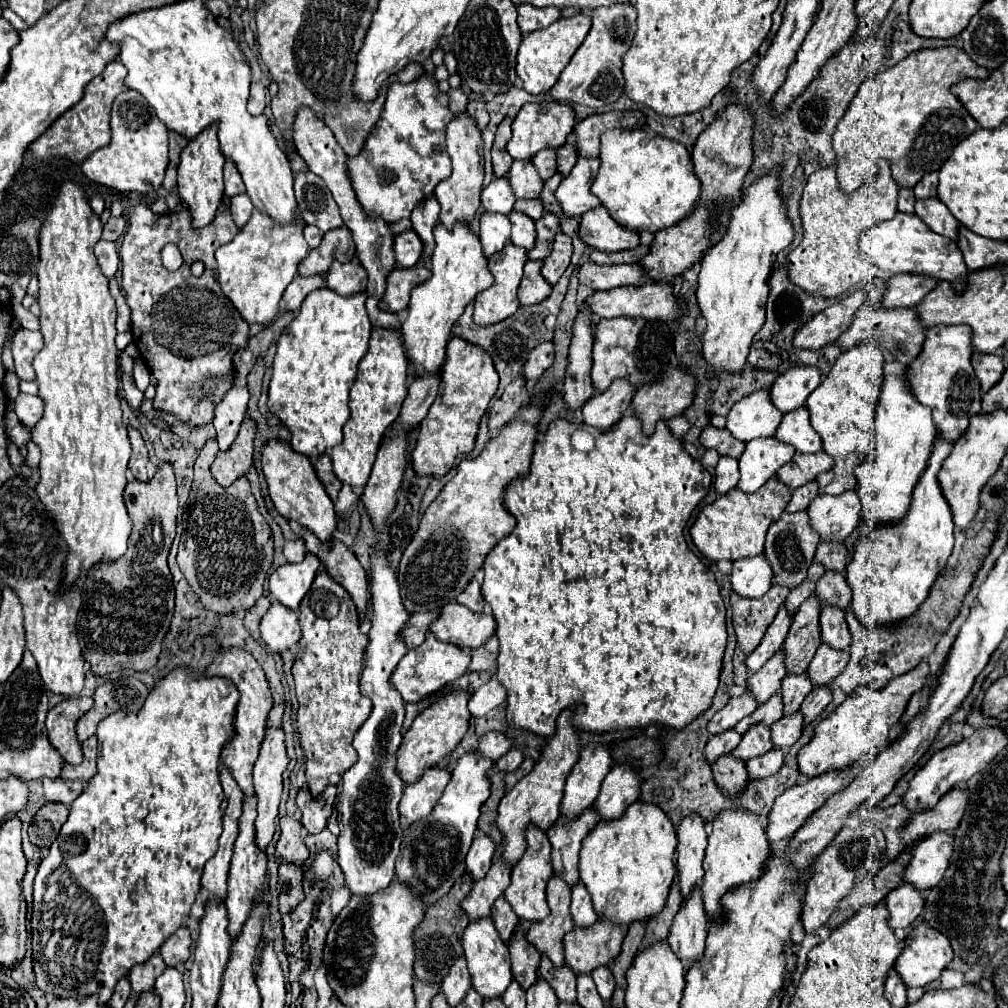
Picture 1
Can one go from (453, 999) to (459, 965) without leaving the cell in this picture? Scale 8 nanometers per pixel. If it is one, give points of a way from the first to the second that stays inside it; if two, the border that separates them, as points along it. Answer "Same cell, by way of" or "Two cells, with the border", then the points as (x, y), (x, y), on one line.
Same cell, by way of (450, 989)

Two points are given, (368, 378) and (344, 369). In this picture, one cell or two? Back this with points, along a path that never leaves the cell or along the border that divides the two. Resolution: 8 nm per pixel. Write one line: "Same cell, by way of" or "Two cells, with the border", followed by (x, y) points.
Two cells, with the border (344, 428), (345, 423), (350, 419), (350, 409), (348, 406), (350, 390), (357, 378), (359, 363), (369, 350), (372, 328)

